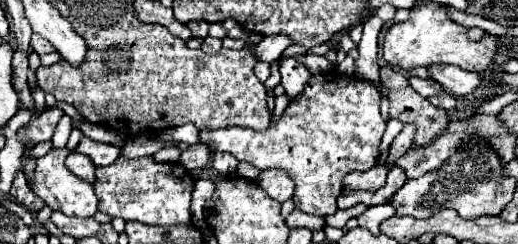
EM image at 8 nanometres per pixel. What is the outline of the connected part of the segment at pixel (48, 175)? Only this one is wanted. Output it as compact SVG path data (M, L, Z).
M51 149L45 157L39 157L35 161L35 171L31 175L31 183L29 187L53 209L53 211L61 211L65 215L71 215L71 217L91 217L95 211L97 211L97 197L93 193L93 185L75 177L67 167L65 167L65 157L69 155L71 151L63 149L63 151L57 151L57 149Z

